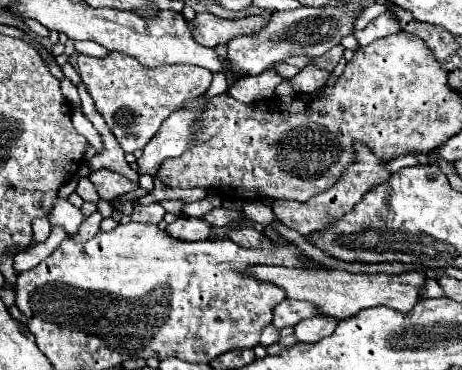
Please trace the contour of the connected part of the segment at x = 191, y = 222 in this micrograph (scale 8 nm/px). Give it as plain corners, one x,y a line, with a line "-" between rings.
182,215
178,221
168,225
168,235
182,239
182,241
204,241
210,239
214,233
214,225
200,217
186,217

